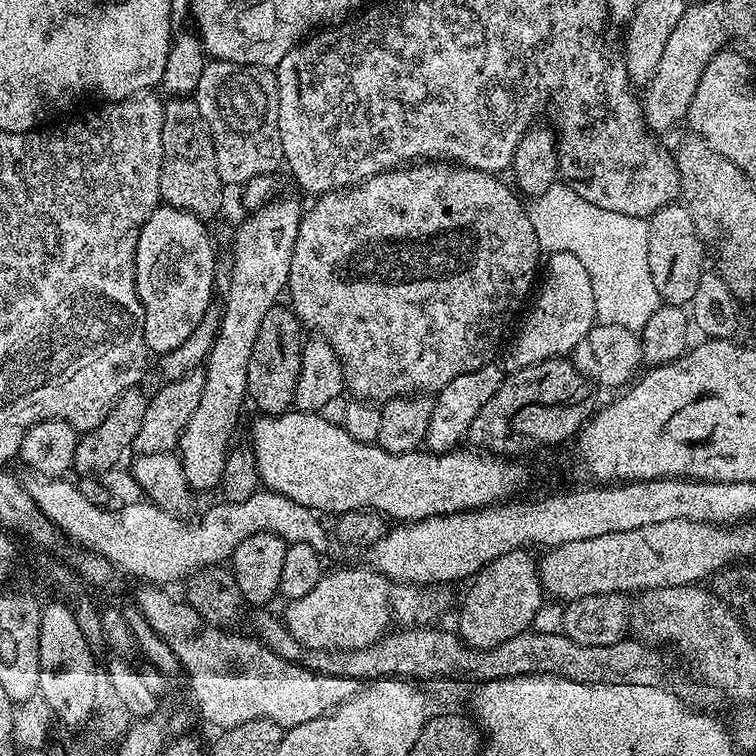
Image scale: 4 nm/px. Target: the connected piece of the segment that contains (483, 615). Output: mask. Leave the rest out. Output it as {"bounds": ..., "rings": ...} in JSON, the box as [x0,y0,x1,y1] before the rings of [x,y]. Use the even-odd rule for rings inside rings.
{"bounds":[458,548,546,648],"rings":[[[519,548],[510,554],[502,554],[471,577],[470,583],[467,585],[467,587],[469,586],[468,593],[465,594],[464,601],[460,604],[460,628],[458,627],[460,639],[469,644],[471,648],[498,646],[509,638],[529,631],[535,625],[532,623],[535,622],[544,600],[546,601],[546,596],[543,586],[540,585],[537,557],[532,557],[530,553],[531,551]]]}

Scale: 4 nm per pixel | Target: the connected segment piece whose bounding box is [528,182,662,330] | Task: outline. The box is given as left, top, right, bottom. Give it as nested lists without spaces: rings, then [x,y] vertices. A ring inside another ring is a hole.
[[[564,182],[552,184],[550,190],[535,197],[528,208],[528,217],[534,222],[534,234],[538,234],[538,242],[545,253],[569,252],[586,266],[586,274],[590,274],[594,286],[599,323],[633,330],[646,326],[662,301],[654,278],[650,278],[649,221],[645,217],[602,210],[602,206],[594,206],[584,196],[579,196],[575,187]]]

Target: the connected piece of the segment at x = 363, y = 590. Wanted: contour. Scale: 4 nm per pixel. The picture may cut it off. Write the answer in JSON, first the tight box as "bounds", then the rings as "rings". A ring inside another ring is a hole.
{"bounds":[282,566,394,648],"rings":[[[371,566],[325,571],[318,586],[314,586],[310,594],[287,605],[288,609],[282,612],[282,619],[296,641],[305,644],[307,648],[365,648],[389,631],[388,623],[392,620],[392,588],[394,589],[393,581]]]}

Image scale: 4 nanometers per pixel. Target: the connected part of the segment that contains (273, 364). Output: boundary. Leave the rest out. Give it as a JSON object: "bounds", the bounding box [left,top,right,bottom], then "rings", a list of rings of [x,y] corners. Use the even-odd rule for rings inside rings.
{"bounds":[247,302,302,416],"rings":[[[277,302],[262,317],[262,326],[258,326],[258,339],[254,341],[254,354],[250,354],[250,366],[248,367],[248,395],[247,399],[252,400],[261,409],[265,416],[280,416],[293,407],[292,399],[294,390],[298,386],[298,374],[300,373],[300,350],[302,347],[302,325],[300,319],[291,307]]]}

